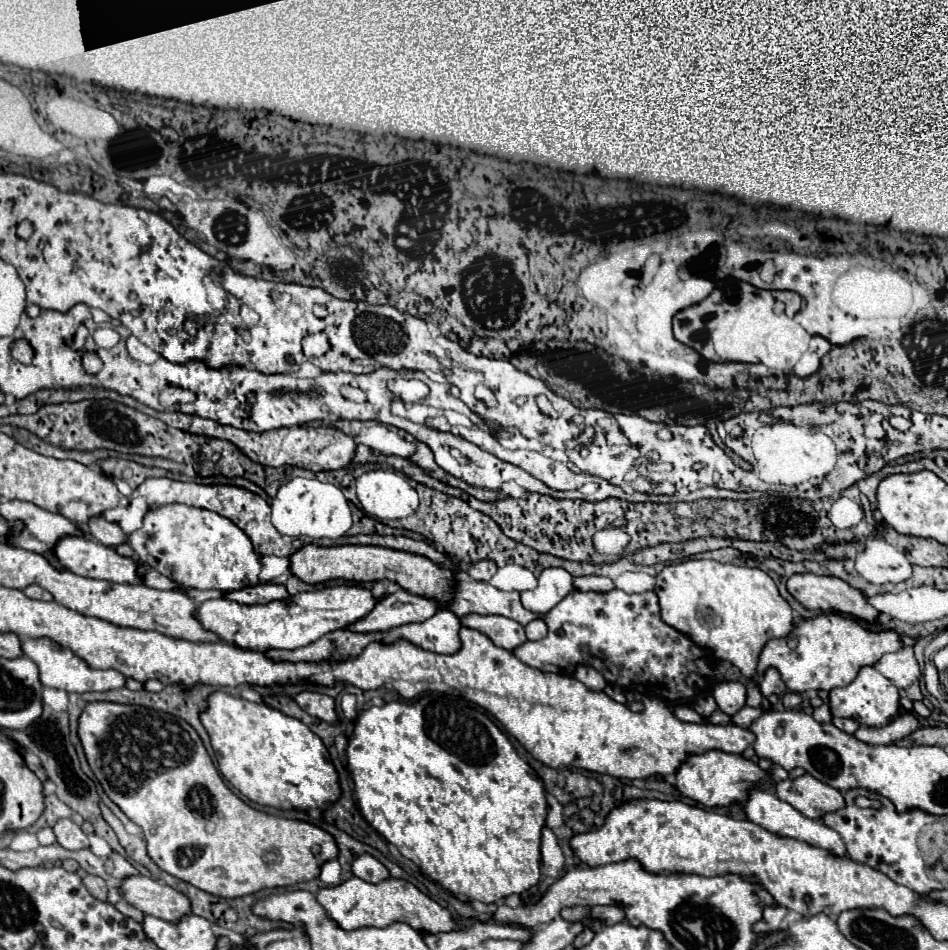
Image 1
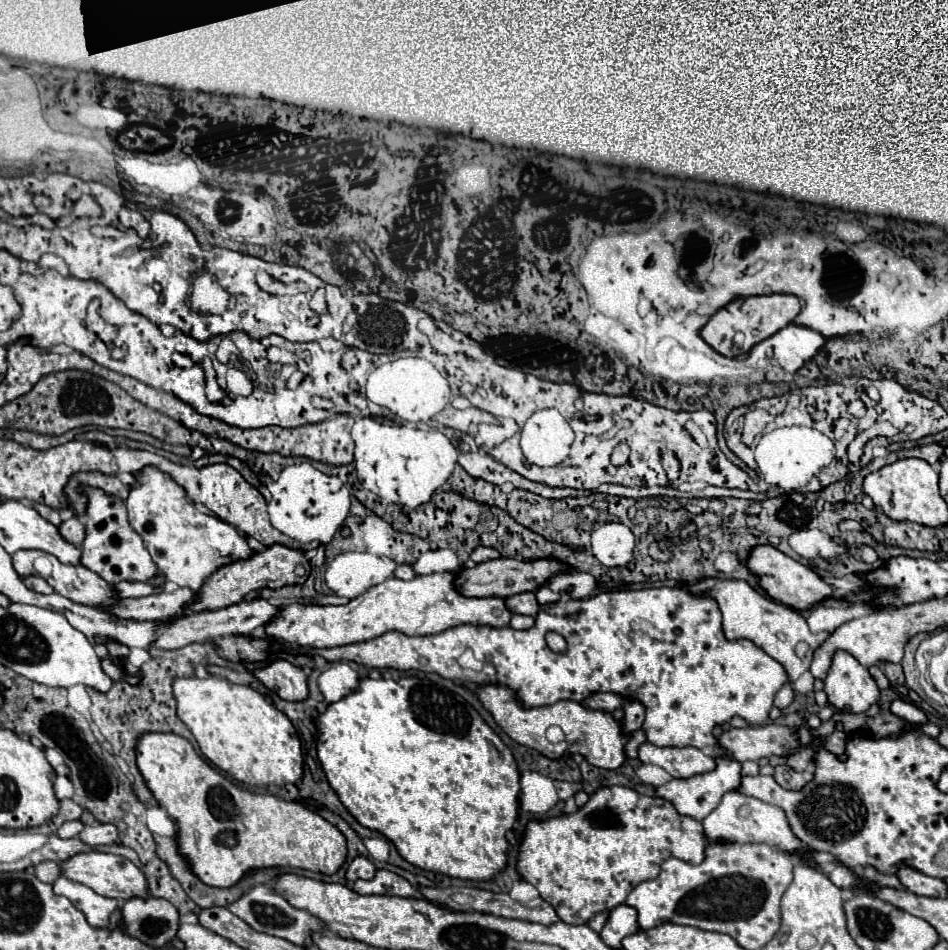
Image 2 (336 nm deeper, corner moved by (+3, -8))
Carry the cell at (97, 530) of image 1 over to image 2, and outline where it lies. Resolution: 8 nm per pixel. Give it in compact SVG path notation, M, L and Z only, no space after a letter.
M71 518L71 520L63 522L63 524L59 526L59 532L61 532L61 536L63 536L67 542L77 544L77 546L81 546L83 540L85 540L85 524L83 524L79 518Z

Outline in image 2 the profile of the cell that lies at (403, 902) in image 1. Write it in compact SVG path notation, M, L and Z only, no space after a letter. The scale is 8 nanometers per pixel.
M377 870L373 880L355 880L351 884L351 890L357 894L385 894L385 896L423 900L419 888L411 886L405 878L401 878L389 870Z

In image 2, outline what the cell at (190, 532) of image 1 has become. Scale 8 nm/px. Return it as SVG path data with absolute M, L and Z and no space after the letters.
M143 468L125 504L129 524L143 538L147 552L169 582L197 592L217 568L253 556L245 536L217 516L199 512L185 496L177 496L177 484L157 468Z

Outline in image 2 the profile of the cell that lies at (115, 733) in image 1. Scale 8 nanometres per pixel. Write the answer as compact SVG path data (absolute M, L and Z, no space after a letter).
M171 732L141 734L135 746L135 760L153 798L167 810L169 818L177 822L177 852L189 862L191 872L207 886L231 888L245 874L259 868L301 868L329 876L345 862L345 836L335 826L299 802L287 802L271 794L253 794L229 782L197 756L191 742L183 736Z

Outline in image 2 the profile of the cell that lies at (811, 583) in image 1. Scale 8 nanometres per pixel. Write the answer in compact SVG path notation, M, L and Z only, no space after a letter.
M755 546L749 554L749 560L747 560L747 566L753 574L759 576L759 584L761 588L777 602L789 606L789 608L795 608L795 610L807 610L811 608L813 604L825 600L825 598L831 598L833 596L833 588L821 580L811 568L795 562L793 558L785 556L783 552L779 552L777 548L773 546Z

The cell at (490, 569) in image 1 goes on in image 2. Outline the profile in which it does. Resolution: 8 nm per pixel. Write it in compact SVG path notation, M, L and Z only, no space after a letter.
M479 546L479 548L475 548L475 550L471 552L471 560L473 560L475 564L487 562L487 560L495 560L497 556L499 556L499 552L497 552L495 548L485 548L485 546Z

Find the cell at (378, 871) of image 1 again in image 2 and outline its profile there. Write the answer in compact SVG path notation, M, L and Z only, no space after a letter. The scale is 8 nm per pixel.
M355 858L349 864L349 868L347 868L347 880L349 882L355 882L359 878L361 880L373 880L375 872L377 872L377 868L373 866L371 860L367 860L367 858Z

